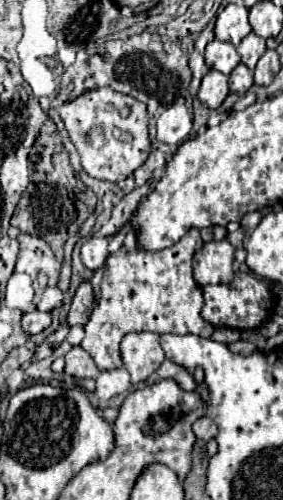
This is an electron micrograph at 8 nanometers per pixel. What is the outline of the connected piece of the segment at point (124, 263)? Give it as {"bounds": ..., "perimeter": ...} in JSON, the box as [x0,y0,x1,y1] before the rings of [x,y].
{"bounds":[81,229,215,369],"perimeter":[[[135,229],[125,231],[123,245],[109,255],[101,275],[95,271],[91,285],[95,289],[95,309],[85,325],[85,339],[81,347],[89,351],[95,365],[103,369],[119,369],[121,355],[119,343],[131,331],[157,331],[211,337],[215,331],[201,319],[203,293],[193,279],[193,255],[201,249],[203,241],[197,229],[191,229],[179,243],[161,251],[139,249]]]}

